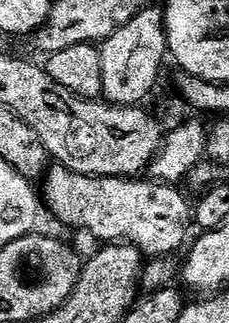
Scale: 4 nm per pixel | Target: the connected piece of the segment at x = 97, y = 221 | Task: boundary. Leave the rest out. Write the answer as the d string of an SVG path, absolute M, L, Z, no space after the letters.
M54 164L51 165L45 179L44 185L46 185L46 198L44 194L44 206L51 210L60 221L63 222L66 226L75 226L78 230L87 230L94 238L99 238L99 243L102 244L129 244L136 247L137 250L141 250L143 255L149 256L150 258L164 258L167 256L177 255L179 252L178 249L182 245L185 247L186 242L186 233L189 232L190 226L192 230L192 206L191 203L186 203L186 198L184 195L178 191L179 187L174 184L167 184L164 182L159 182L157 180L149 180L150 182L138 182L142 180L135 180L133 177L128 178L89 178L83 174L77 174L72 172L68 168Z

